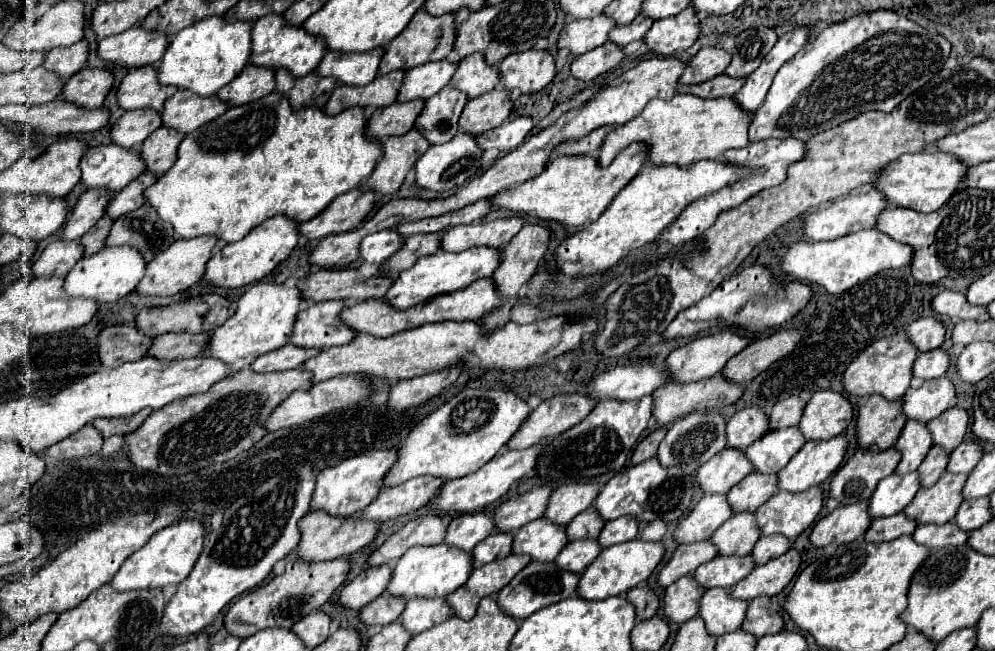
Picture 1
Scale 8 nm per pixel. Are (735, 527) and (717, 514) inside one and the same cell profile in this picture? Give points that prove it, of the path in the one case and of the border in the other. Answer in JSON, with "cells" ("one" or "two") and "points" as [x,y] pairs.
{"cells":"two","points":[[710,539],[713,538],[713,535],[716,533],[716,530],[720,528],[720,526],[722,526],[724,522],[727,522],[735,513]]}

